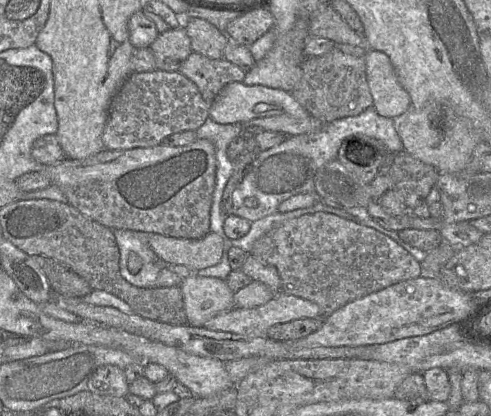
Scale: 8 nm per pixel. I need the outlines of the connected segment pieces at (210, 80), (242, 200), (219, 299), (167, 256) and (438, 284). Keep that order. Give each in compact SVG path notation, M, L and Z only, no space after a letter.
M192 52L179 72L199 89L203 99L211 105L220 91L229 83L243 82L245 72L225 59L210 59Z
M373 106L356 116L326 123L316 132L288 136L280 145L259 152L232 194L232 214L252 223L275 214L279 205L292 196L315 192L314 179L317 171L337 158L344 139L352 135L364 135L378 140L387 153L404 151L393 118L379 115Z
M192 273L180 288L189 326L204 327L212 317L234 308L234 293L223 279Z
M213 232L201 239L179 239L157 233L150 233L149 246L165 264L181 264L197 272L218 264L223 255L223 238Z
M419 276L349 302L324 317L317 331L292 343L297 348L383 345L457 324L475 305L470 293L453 289L438 277Z

